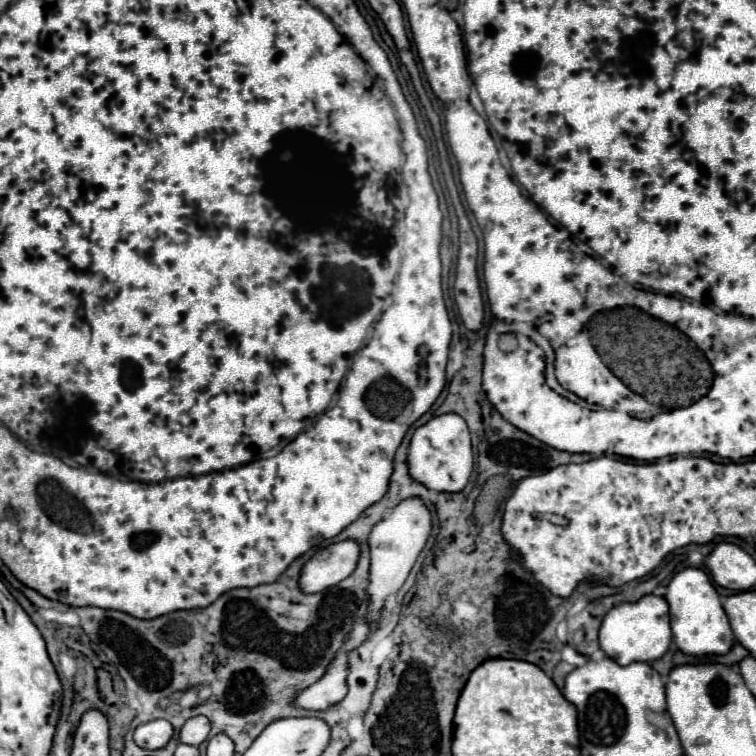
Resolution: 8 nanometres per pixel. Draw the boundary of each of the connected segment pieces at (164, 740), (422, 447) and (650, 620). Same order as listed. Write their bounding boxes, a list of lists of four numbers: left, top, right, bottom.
[[134,720,174,750],[410,412,474,492],[600,594,672,666]]

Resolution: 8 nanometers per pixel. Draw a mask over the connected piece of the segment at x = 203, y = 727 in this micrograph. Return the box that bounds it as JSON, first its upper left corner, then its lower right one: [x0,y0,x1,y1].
[180,716,210,746]

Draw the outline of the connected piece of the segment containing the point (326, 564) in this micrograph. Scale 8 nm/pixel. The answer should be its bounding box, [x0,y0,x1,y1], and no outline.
[300,540,360,592]

